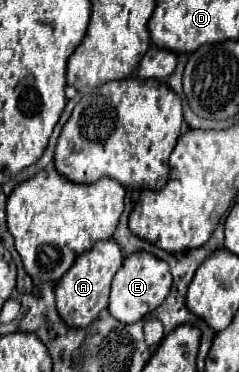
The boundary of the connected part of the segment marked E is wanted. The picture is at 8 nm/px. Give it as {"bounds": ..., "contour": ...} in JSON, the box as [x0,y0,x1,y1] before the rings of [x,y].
{"bounds":[109,252,171,324],"contour":[[[135,252],[125,258],[121,270],[115,274],[111,284],[111,298],[109,298],[109,312],[123,324],[139,322],[143,316],[153,312],[169,294],[171,288],[171,272],[165,260],[155,258],[149,252]]]}

